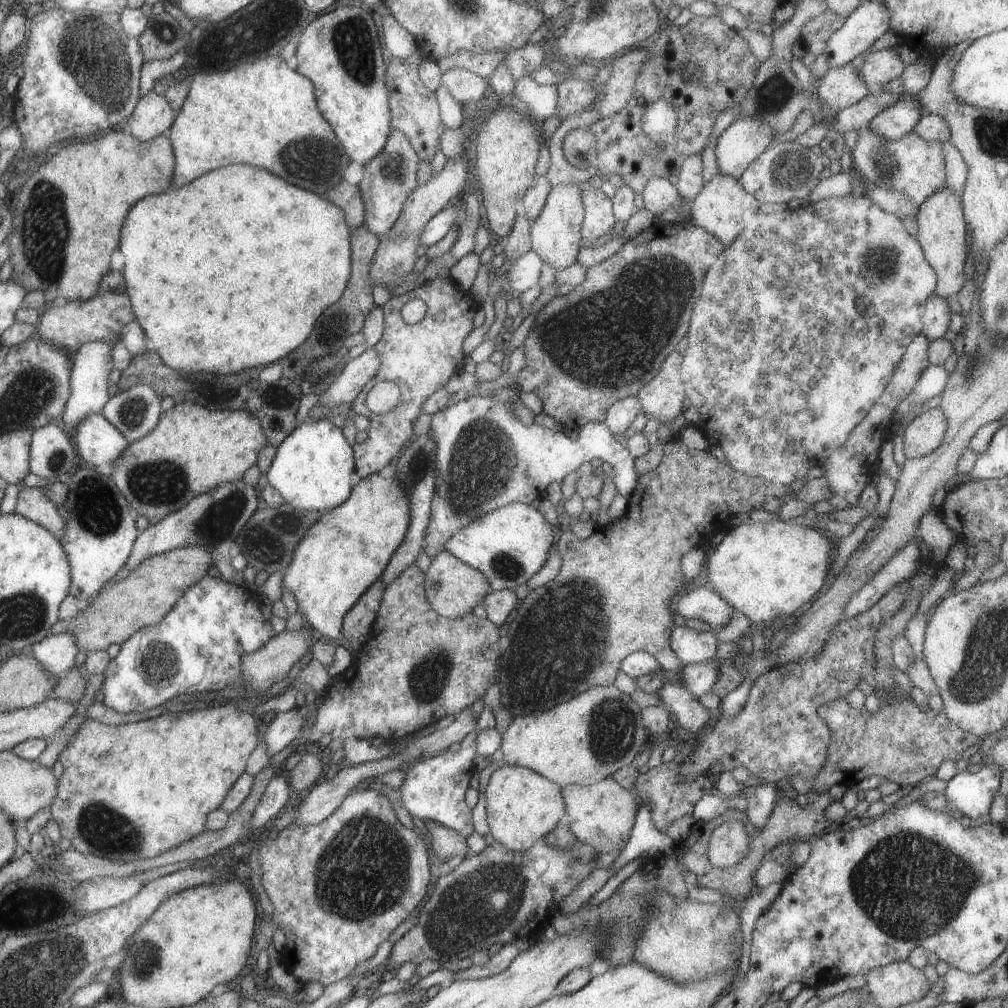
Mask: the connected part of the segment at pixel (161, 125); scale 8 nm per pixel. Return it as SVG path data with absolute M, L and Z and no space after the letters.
M151 89L139 97L125 130L137 140L148 141L170 128L176 114L167 99Z

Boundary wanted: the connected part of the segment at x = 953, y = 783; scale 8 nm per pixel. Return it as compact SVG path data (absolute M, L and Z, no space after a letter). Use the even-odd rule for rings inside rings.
M991 762L975 772L958 771L947 781L944 799L951 810L958 810L963 820L975 826L990 822L988 808L999 786L1002 770Z

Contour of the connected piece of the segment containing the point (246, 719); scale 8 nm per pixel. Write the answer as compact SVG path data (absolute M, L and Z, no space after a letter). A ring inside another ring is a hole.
M228 703L224 706L209 706L191 711L164 712L150 719L124 725L106 725L93 720L85 720L85 723L78 725L75 734L69 738L67 745L58 754L57 760L61 763L63 772L58 780L55 798L50 804L50 816L58 824L61 838L67 839L77 852L121 862L129 862L135 858L155 857L167 849L190 841L194 836L205 831L204 825L208 812L220 808L231 785L244 773L247 757L258 743L256 717L239 709L237 705Z

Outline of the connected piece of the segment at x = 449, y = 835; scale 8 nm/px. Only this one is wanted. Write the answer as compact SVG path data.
M423 821L426 832L431 839L429 846L434 854L442 861L447 861L454 856L467 856L468 846L464 836L442 827L433 821Z

